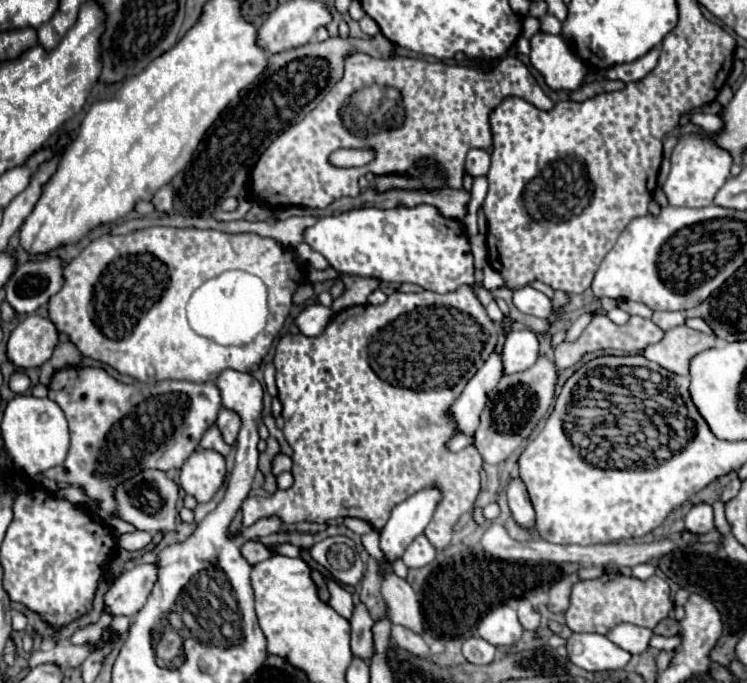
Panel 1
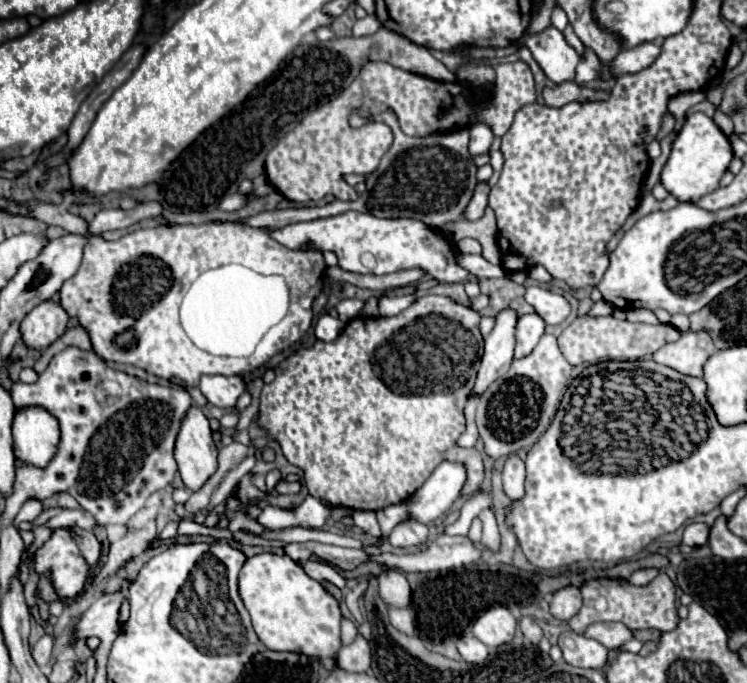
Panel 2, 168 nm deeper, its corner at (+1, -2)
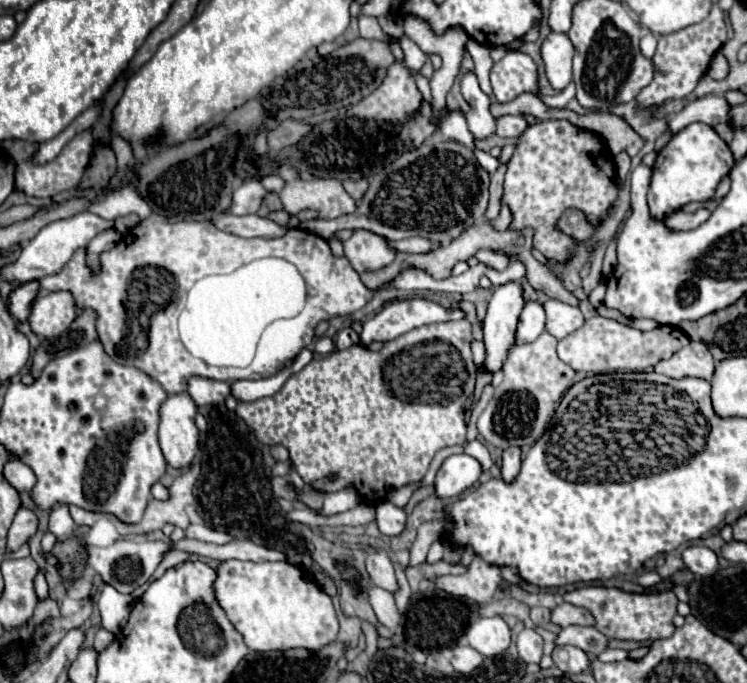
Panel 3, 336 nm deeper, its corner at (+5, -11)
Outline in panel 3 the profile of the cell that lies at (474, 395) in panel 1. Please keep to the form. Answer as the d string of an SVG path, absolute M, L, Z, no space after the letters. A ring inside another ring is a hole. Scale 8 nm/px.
M510 281L494 289L484 317L484 345L486 359L482 363L484 373L496 373L504 367L508 351L514 345L516 323L524 307L522 289Z

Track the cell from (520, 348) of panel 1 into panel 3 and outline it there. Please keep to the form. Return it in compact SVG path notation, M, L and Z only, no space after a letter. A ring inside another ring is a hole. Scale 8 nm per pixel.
M526 303L518 321L518 331L516 331L516 345L532 343L536 337L544 331L544 311L540 303Z

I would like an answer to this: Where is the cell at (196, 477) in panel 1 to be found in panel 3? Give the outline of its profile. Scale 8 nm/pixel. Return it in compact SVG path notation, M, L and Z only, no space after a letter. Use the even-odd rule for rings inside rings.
M178 393L174 397L168 397L166 403L162 405L162 411L160 411L160 431L158 431L158 437L160 437L160 447L162 447L162 453L168 461L170 467L174 469L184 469L192 463L194 455L198 453L198 439L200 439L200 433L198 433L198 427L194 423L196 419L196 403L190 399L188 393Z

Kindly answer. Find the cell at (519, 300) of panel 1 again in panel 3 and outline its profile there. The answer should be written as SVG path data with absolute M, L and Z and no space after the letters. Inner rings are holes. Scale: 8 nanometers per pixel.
M554 299L546 301L542 307L546 311L546 331L556 339L566 337L570 331L576 331L584 323L584 317L578 307L570 307Z

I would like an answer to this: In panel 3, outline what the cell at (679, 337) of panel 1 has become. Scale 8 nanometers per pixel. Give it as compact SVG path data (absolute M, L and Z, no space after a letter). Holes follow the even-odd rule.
M692 341L690 345L682 347L678 353L674 353L670 359L660 361L654 367L654 371L662 373L666 377L672 377L672 379L698 377L698 379L710 381L712 373L714 373L714 359L704 343Z

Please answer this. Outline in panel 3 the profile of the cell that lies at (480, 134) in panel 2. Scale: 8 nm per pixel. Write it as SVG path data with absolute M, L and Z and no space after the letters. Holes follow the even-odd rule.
M474 73L462 75L462 95L470 103L470 111L464 115L468 121L468 129L474 135L474 139L488 139L496 131L496 119L490 113L492 99L482 93L478 79Z

